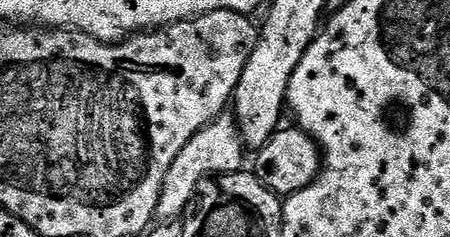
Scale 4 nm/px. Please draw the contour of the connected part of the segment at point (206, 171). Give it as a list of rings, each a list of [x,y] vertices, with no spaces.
[[[225,112],[210,124],[206,124],[206,128],[198,131],[190,140],[190,144],[186,144],[186,148],[182,148],[182,152],[178,152],[178,160],[174,160],[174,164],[170,164],[170,172],[166,174],[163,190],[160,193],[156,218],[160,220],[179,219],[181,217],[179,214],[184,209],[187,211],[193,205],[205,180],[211,179],[213,176],[243,171],[245,169],[244,154],[246,155],[244,136],[240,123],[236,121],[235,113]]]

